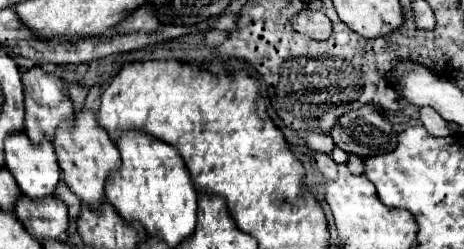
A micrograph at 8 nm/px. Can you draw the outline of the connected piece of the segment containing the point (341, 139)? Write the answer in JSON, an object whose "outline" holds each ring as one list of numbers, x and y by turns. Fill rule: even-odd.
{"outline":[[362,106,360,110,342,116,330,136,344,152,368,158,378,156,380,152,394,152,398,132,376,108]]}

